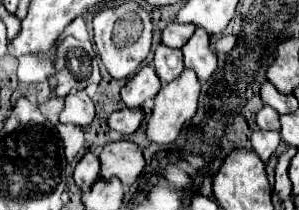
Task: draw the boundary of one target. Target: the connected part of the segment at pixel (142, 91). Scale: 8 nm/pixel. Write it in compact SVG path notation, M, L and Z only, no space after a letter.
M141 66L141 70L127 80L121 88L121 100L127 108L139 108L147 98L153 98L161 88L161 82L151 66Z

